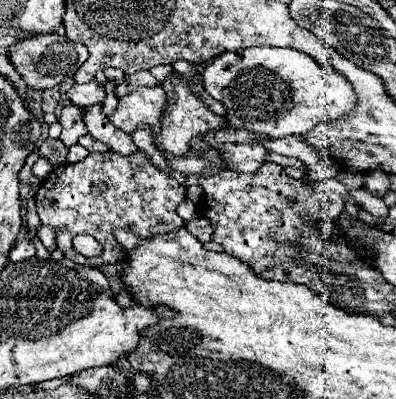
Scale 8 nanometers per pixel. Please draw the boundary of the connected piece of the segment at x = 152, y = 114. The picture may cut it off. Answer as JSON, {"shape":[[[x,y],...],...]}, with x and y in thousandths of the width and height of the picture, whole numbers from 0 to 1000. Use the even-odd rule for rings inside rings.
{"shape":[[[407,213],[386,223],[351,218],[331,238],[301,248],[301,268],[285,288],[275,288],[275,303],[316,333],[336,333],[351,313],[376,313],[391,343],[407,313],[407,283],[417,273],[417,258],[422,248]]]}

